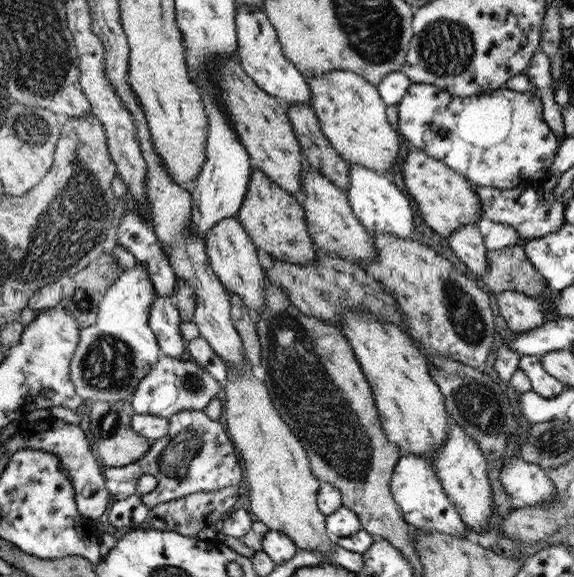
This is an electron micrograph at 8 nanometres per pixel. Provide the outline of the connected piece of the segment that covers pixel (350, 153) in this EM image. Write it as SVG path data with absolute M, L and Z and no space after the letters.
M346 69L328 70L322 76L304 74L304 77L312 91L310 106L336 153L349 164L366 166L374 172L388 175L387 171L400 156L401 137L398 137L386 117L387 104L379 95L377 86Z

